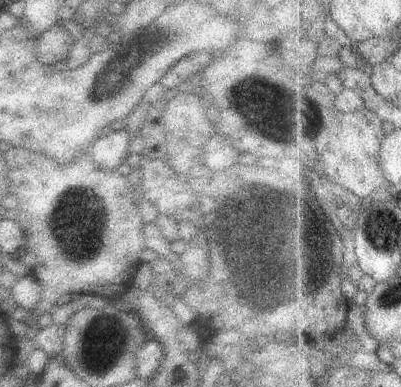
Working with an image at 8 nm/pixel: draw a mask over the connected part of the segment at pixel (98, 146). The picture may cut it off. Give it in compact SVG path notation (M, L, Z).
M121 129L117 133L109 133L101 139L97 139L93 143L93 161L99 169L111 171L117 169L125 157L127 157L127 149L129 149L129 141L127 141L127 131Z

